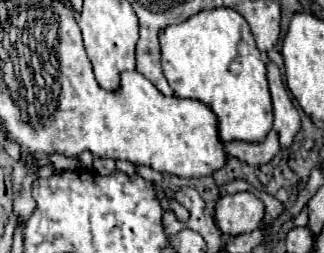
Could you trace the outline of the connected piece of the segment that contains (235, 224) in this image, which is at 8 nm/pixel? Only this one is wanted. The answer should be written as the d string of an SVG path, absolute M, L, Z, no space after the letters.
M252 193L222 195L216 203L216 223L226 235L242 235L260 227L264 219L264 203Z

